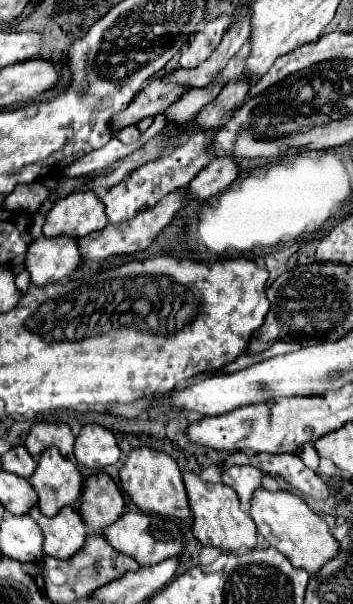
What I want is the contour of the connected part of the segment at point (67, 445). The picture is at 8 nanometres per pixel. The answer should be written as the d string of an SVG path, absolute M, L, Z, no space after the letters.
M34 423L26 439L26 449L34 461L40 459L42 451L48 447L58 447L64 457L74 451L74 435L66 423Z

